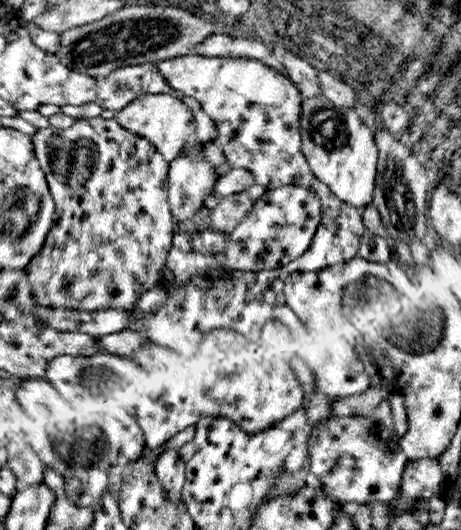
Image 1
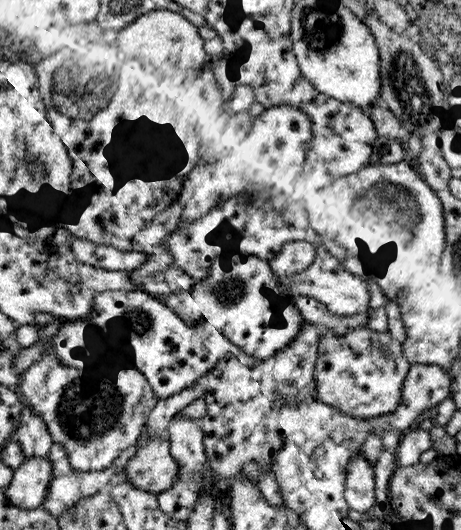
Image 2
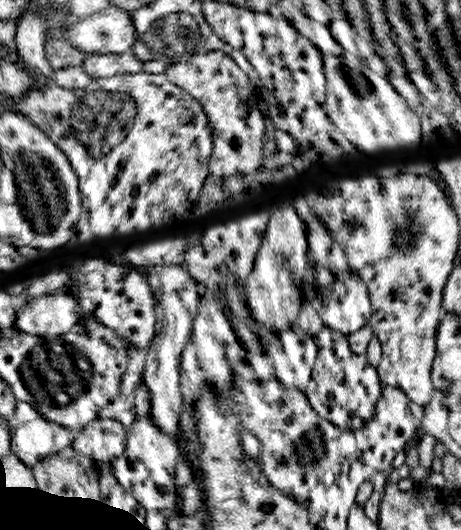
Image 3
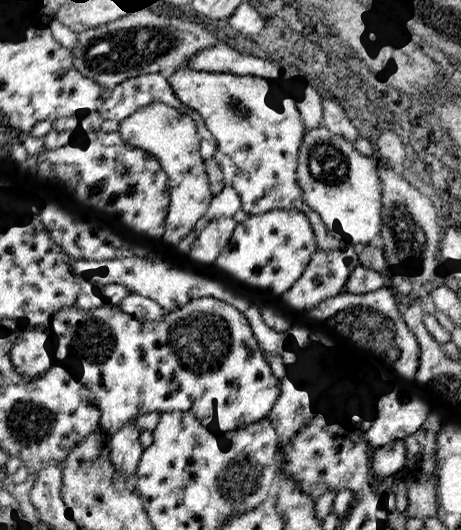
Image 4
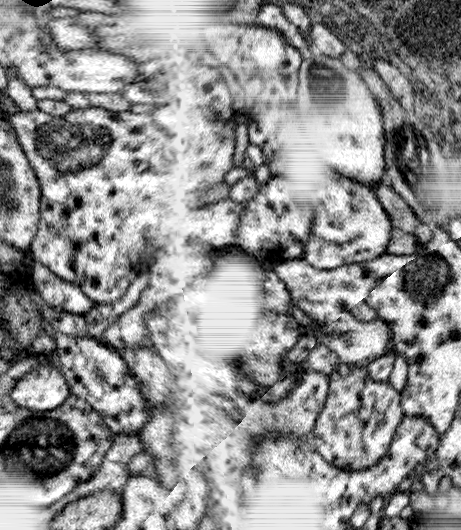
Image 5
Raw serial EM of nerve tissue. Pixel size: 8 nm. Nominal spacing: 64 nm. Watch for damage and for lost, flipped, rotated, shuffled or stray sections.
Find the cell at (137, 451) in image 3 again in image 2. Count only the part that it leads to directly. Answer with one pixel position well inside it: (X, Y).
(186, 437)

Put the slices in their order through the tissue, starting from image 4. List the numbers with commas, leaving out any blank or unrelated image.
4, 1, 2, 5, 3

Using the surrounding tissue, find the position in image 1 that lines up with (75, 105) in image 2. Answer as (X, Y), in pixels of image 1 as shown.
(70, 172)

